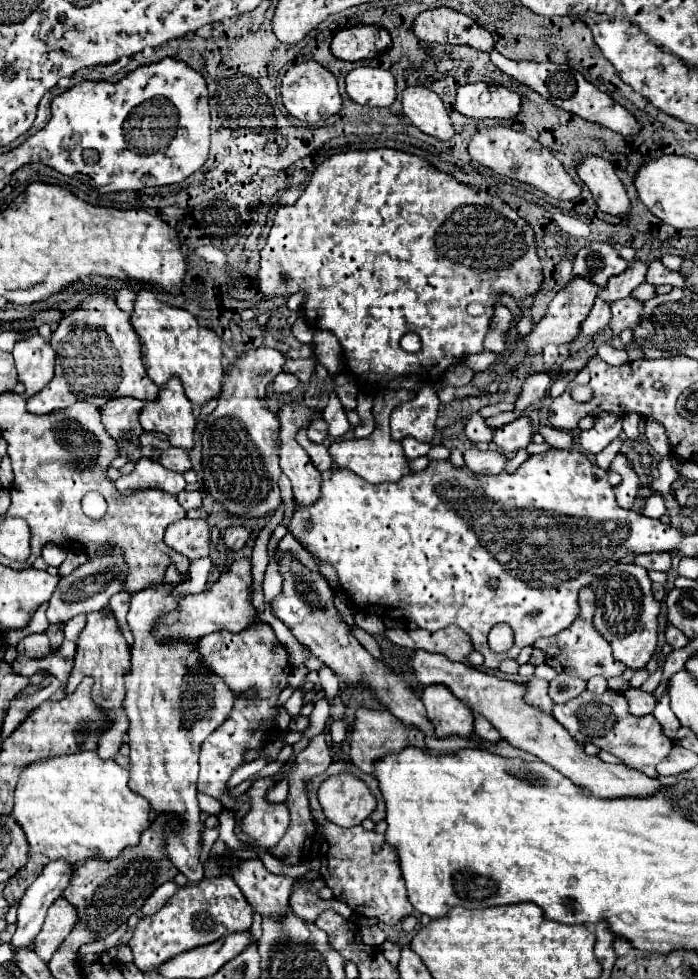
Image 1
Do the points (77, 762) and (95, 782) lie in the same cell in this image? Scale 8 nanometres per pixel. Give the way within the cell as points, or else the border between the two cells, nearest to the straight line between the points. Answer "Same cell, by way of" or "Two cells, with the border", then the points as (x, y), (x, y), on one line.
Same cell, by way of (85, 773)

